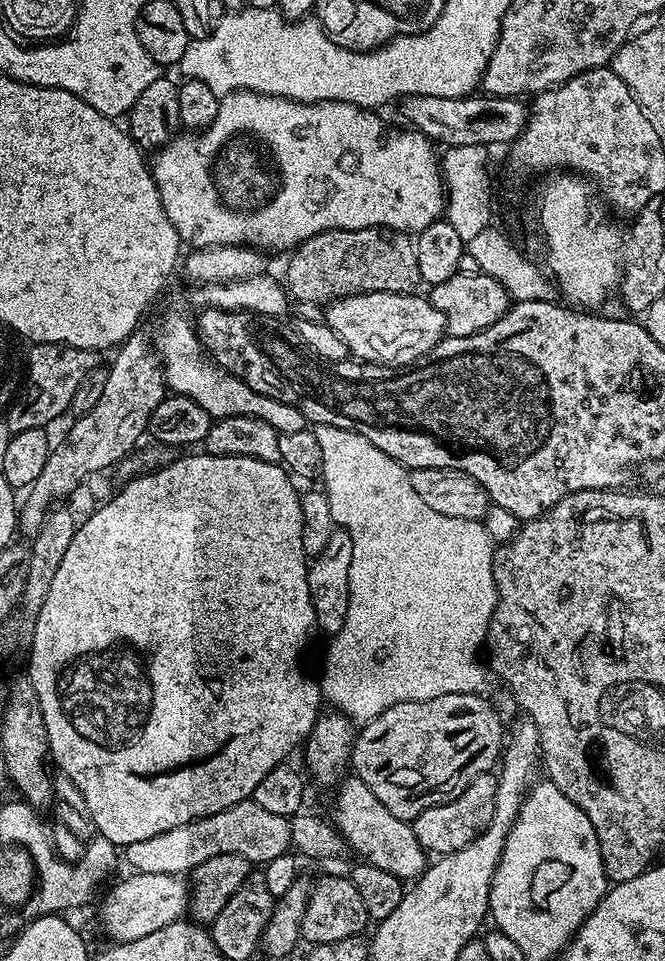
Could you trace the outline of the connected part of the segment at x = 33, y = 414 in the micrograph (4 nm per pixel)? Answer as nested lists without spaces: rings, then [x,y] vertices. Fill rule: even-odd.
[[[32,344],[28,352],[28,370],[23,373],[22,391],[6,409],[6,423],[11,432],[47,429],[63,412],[72,407],[74,390],[82,378],[98,366],[97,353],[90,348],[65,348],[63,344]]]

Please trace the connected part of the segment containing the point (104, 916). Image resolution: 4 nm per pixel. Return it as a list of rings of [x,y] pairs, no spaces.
[[[132,872],[125,880],[120,880],[104,896],[100,904],[100,920],[108,931],[108,940],[121,944],[146,938],[154,930],[177,923],[188,911],[190,884],[183,875],[146,874]]]

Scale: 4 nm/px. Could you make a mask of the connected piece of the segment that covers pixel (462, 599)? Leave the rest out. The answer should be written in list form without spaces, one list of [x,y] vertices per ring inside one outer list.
[[[329,424],[315,425],[314,431],[319,444],[322,445],[322,491],[330,502],[330,514],[336,525],[350,534],[350,542],[354,542],[354,558],[350,558],[348,613],[344,616],[342,630],[338,630],[329,639],[332,641],[329,642],[328,653],[324,656],[324,673],[318,676],[323,699],[327,703],[329,700],[332,703],[329,705],[343,716],[347,716],[353,725],[363,726],[368,721],[378,718],[382,710],[398,702],[422,702],[426,698],[442,698],[442,694],[479,693],[484,684],[484,668],[486,672],[482,649],[488,639],[490,618],[496,609],[496,583],[492,569],[494,543],[490,534],[479,520],[450,518],[450,514],[438,514],[438,510],[430,510],[430,506],[426,506],[426,502],[418,498],[414,486],[410,486],[409,469],[390,458],[390,454],[382,454],[382,450],[378,450],[374,442],[362,438],[362,434],[354,434],[354,430],[342,430]]]

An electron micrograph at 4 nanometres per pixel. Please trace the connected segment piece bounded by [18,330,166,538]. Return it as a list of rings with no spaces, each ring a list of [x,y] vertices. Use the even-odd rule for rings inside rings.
[[[137,330],[119,345],[112,368],[107,369],[106,390],[94,410],[85,416],[77,416],[71,422],[72,429],[64,436],[64,441],[53,447],[46,458],[42,474],[27,489],[25,498],[18,508],[18,528],[28,538],[42,530],[42,522],[48,517],[50,509],[63,496],[68,496],[87,476],[104,472],[108,467],[119,465],[129,455],[128,452],[148,430],[150,414],[158,402],[166,395],[164,365],[154,347],[153,341],[143,330]],[[128,452],[128,453],[127,453]],[[56,500],[56,501],[55,501]]]

